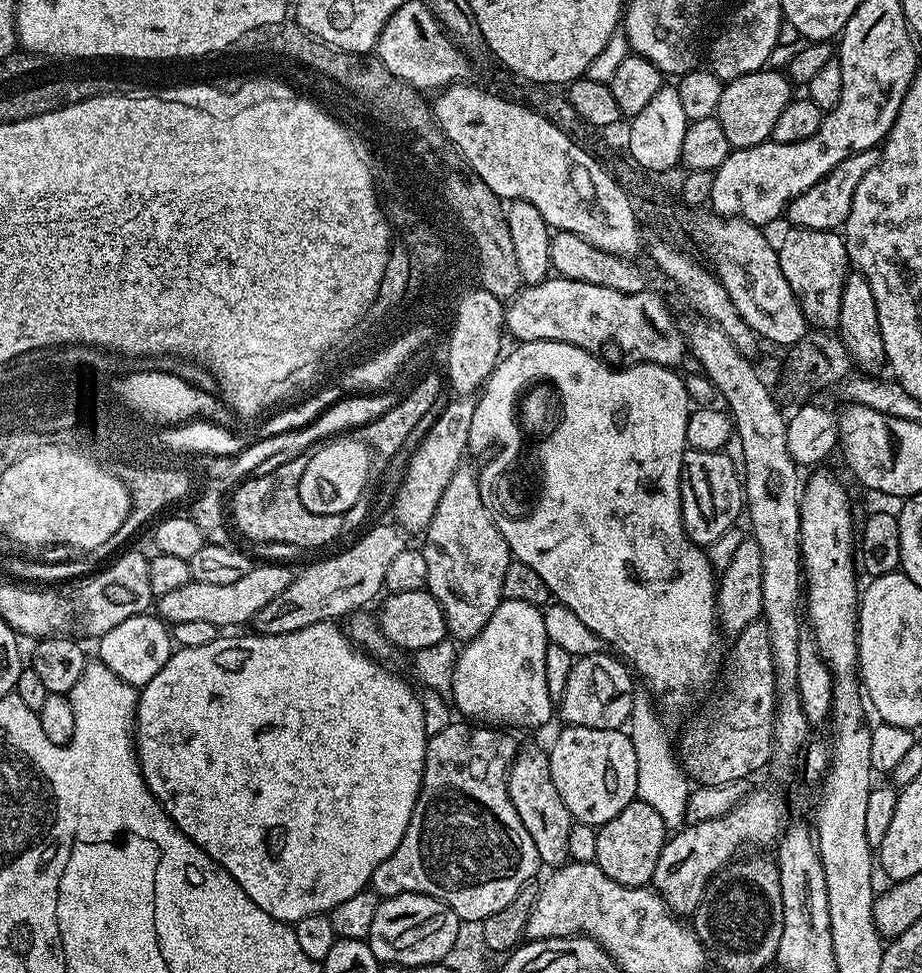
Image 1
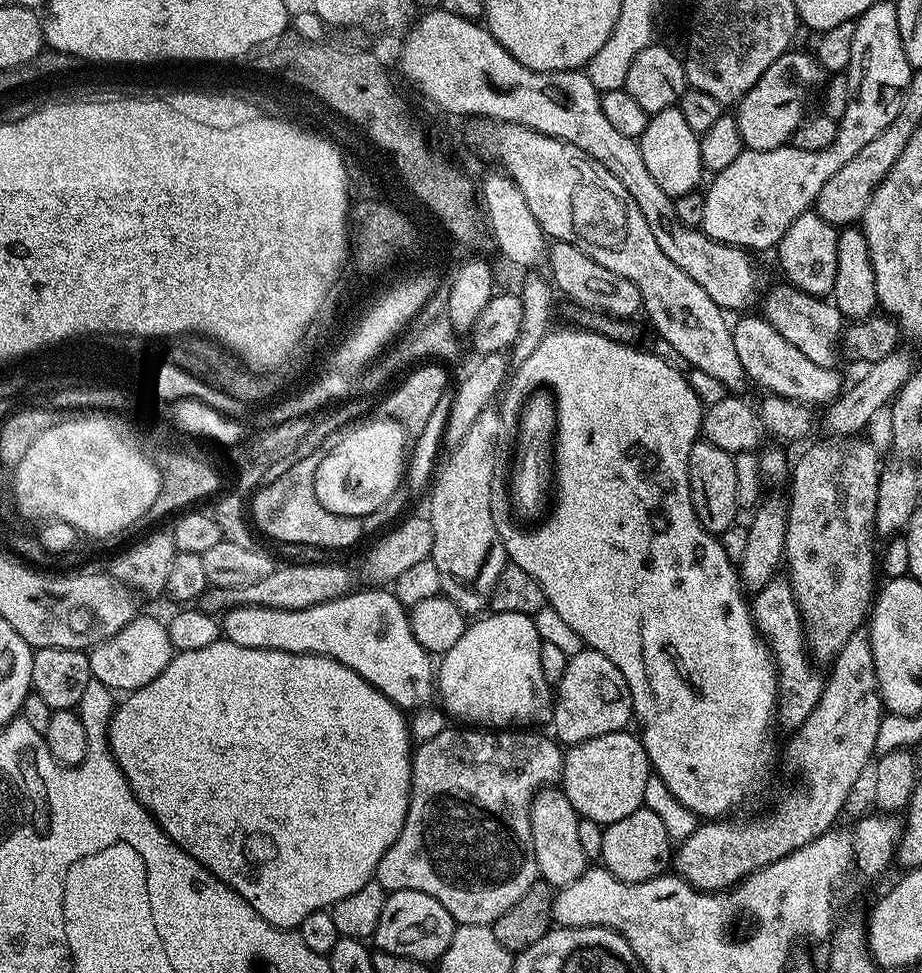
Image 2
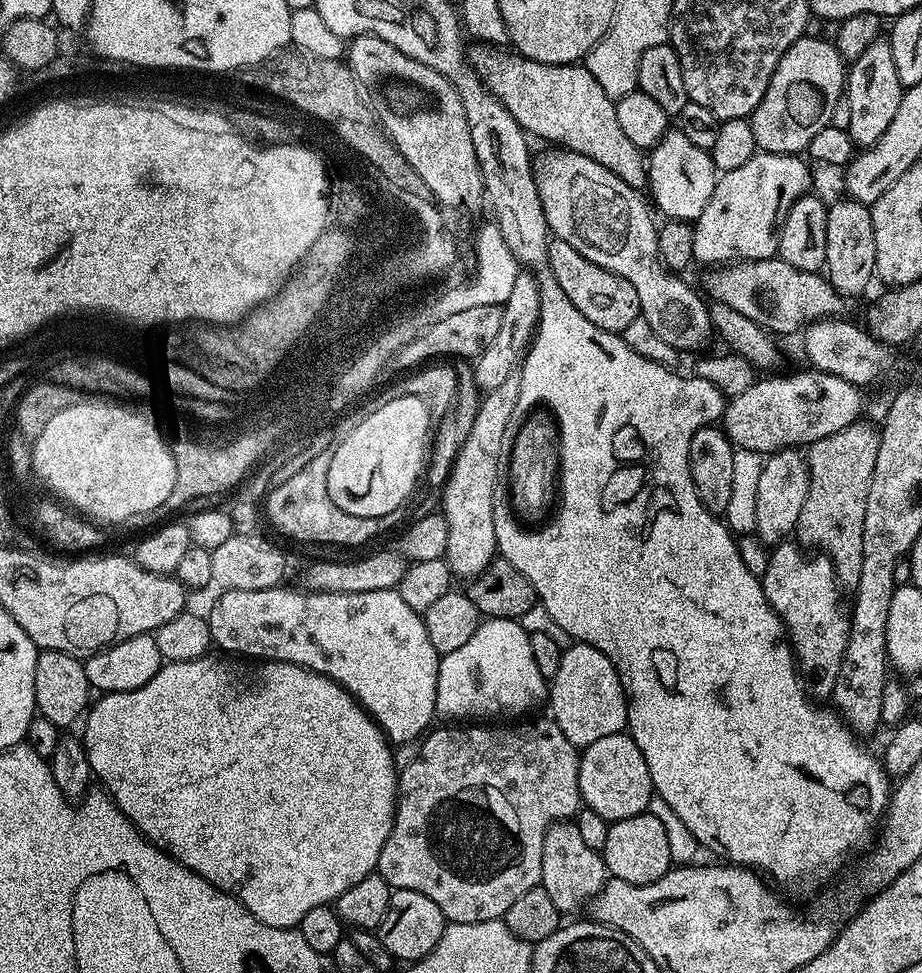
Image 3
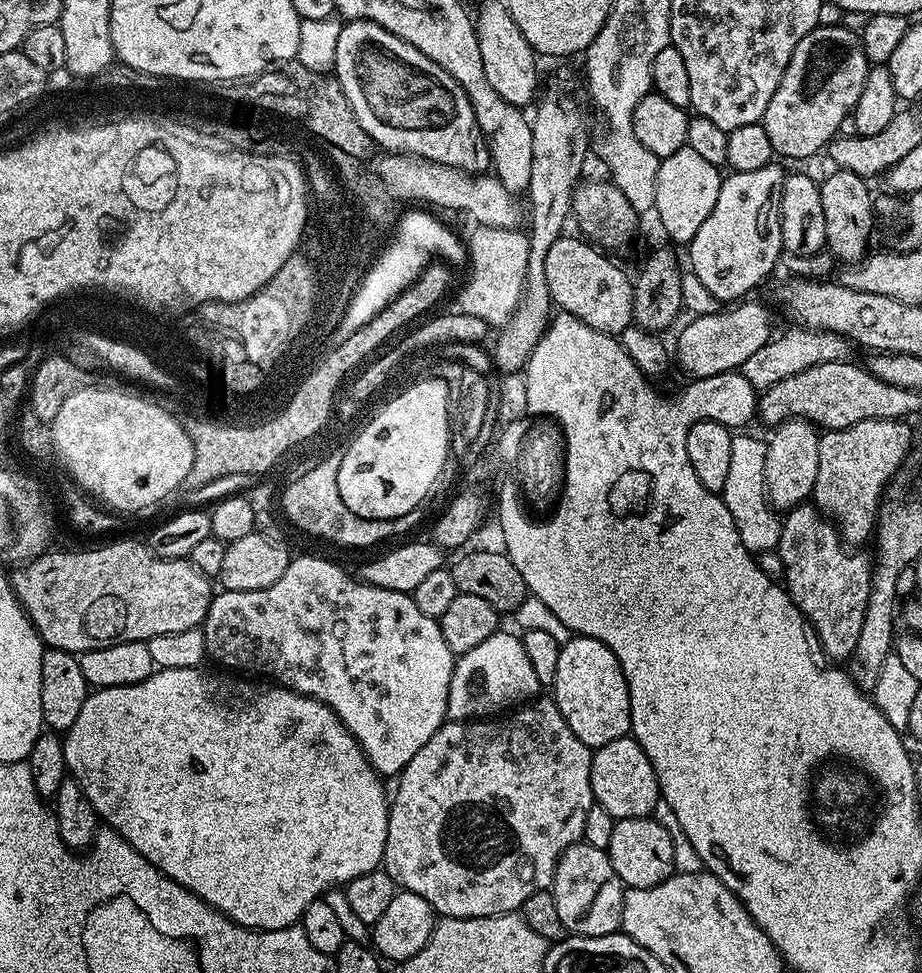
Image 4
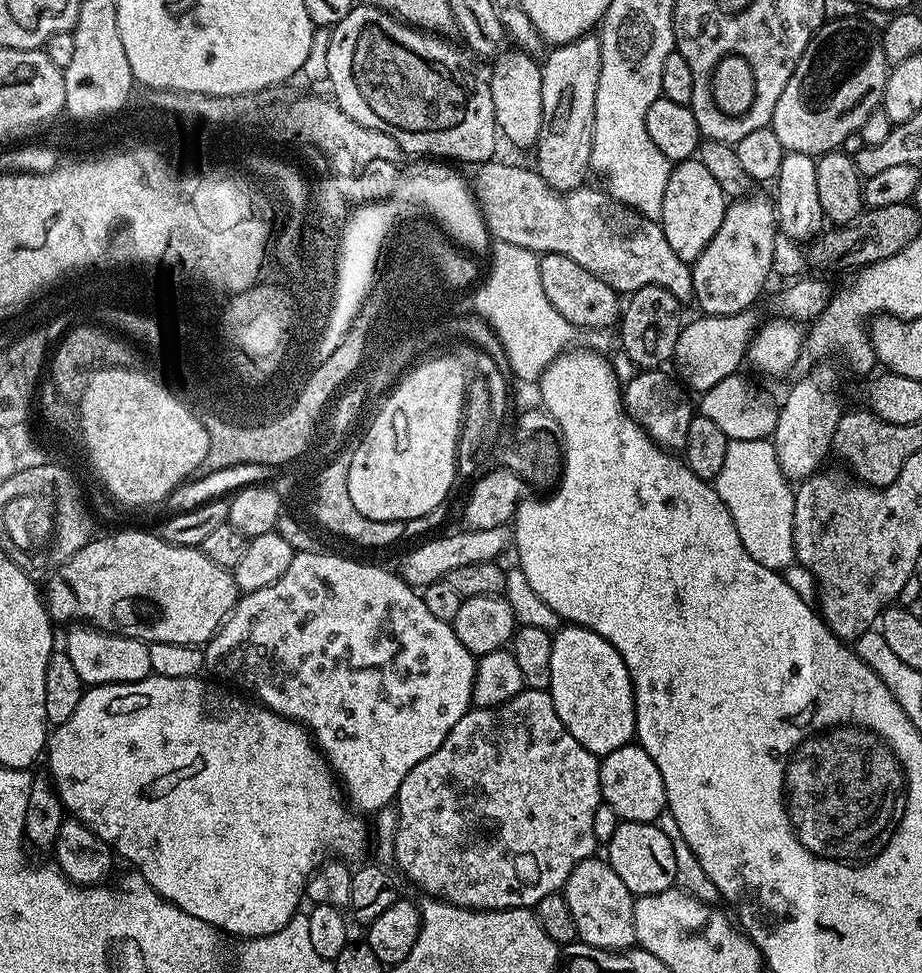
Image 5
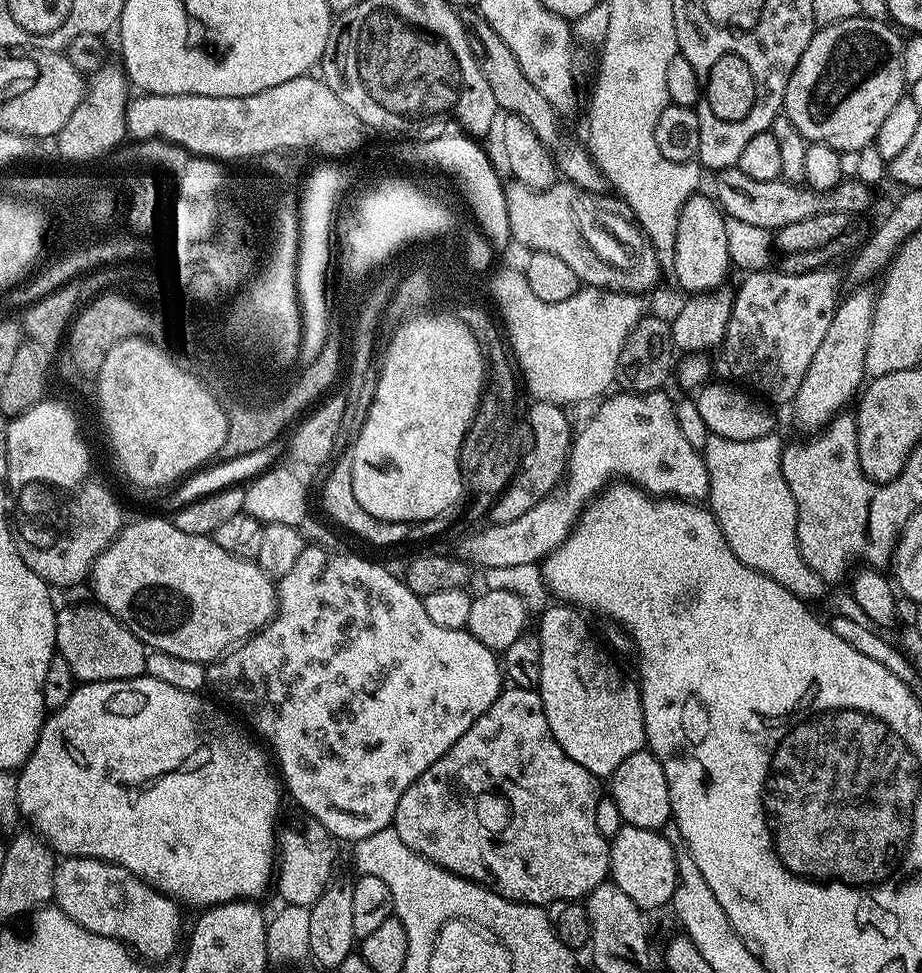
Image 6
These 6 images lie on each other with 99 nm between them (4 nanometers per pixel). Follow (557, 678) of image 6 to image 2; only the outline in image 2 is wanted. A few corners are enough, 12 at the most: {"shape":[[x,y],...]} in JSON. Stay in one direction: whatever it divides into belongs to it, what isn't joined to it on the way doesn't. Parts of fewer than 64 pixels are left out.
{"shape":[[591,650],[569,656],[550,724],[564,746],[625,731],[630,690]]}

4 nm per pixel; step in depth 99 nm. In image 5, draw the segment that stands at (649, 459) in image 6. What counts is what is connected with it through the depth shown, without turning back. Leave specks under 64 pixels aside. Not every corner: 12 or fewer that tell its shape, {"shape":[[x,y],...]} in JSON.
{"shape":[[640,370],[628,415],[661,448],[683,449],[694,404],[679,379]]}

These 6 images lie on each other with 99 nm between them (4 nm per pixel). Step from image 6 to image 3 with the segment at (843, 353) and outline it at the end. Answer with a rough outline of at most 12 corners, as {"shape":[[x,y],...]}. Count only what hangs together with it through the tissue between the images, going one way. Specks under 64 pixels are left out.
{"shape":[[784,448],[758,477],[755,531],[765,546],[795,533],[809,490],[803,451]]}

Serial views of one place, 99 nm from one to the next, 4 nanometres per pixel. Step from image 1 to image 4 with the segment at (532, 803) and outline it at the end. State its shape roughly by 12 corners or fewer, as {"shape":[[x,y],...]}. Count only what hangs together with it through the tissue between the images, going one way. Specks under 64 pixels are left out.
{"shape":[[571,844],[550,891],[565,933],[621,931],[626,885],[605,849]]}

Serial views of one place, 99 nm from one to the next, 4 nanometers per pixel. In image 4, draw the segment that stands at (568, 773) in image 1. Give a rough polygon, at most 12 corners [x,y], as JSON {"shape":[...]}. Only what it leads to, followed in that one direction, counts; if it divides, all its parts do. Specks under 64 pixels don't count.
{"shape":[[631,735],[593,751],[593,801],[615,821],[651,817],[654,766]]}

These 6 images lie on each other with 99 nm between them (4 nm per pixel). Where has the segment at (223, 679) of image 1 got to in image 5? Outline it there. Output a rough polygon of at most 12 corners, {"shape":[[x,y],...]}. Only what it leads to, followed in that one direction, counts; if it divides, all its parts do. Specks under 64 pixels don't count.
{"shape":[[200,676],[89,687],[47,771],[164,900],[280,932],[365,817]]}

